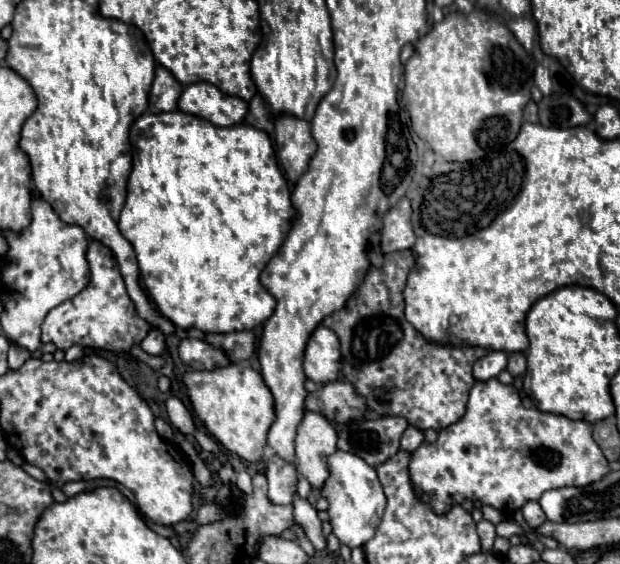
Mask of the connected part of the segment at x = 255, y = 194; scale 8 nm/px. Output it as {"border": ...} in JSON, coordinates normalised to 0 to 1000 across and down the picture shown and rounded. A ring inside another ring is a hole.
{"border":[[[277,197],[277,200],[255,200],[255,204],[245,204],[245,200],[226,204],[210,229],[210,246],[213,246],[213,307],[206,317],[206,349],[194,378],[190,402],[197,417],[213,431],[213,438],[219,431],[219,459],[223,459],[226,488],[232,491],[242,530],[255,541],[258,555],[271,562],[290,583],[316,580],[329,590],[374,590],[374,587],[394,587],[394,583],[410,583],[423,576],[442,555],[445,537],[442,537],[442,527],[419,505],[419,484],[423,484],[423,473],[429,473],[435,456],[448,445],[448,438],[461,424],[461,410],[468,406],[468,395],[477,381],[474,360],[468,353],[465,321],[458,317],[448,296],[445,271],[442,271],[432,236],[394,218],[374,222],[374,225],[348,225],[326,207],[300,204],[294,197]]]}

